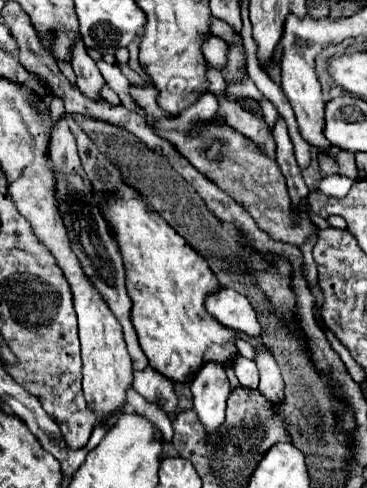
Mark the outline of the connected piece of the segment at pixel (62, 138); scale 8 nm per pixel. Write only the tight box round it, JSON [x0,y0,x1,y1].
[51,116,81,172]

